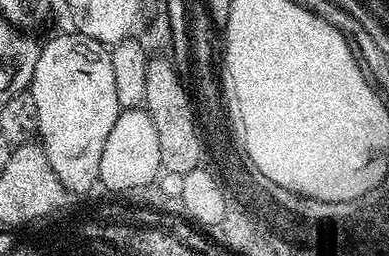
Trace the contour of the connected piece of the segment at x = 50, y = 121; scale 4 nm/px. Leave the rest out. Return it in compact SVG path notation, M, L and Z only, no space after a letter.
M70 32L53 38L48 45L40 48L35 74L29 86L29 92L37 103L43 150L47 152L49 163L53 171L57 171L57 179L61 179L68 194L75 189L88 189L92 180L99 178L101 151L105 151L105 139L109 139L109 131L113 131L113 123L117 123L121 112L117 103L117 79L113 79L110 48L81 32Z

